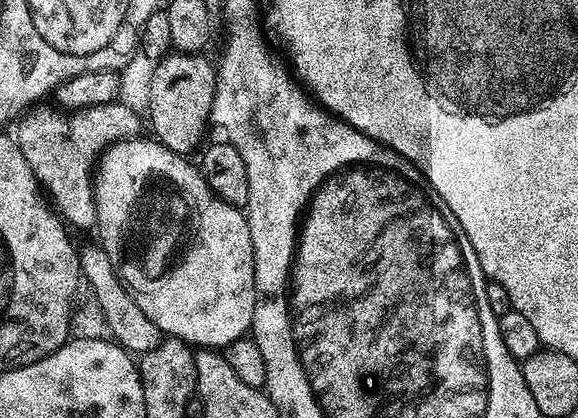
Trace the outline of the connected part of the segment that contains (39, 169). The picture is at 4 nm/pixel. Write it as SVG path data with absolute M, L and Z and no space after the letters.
M122 103L102 105L102 120L93 111L79 111L78 128L74 128L65 111L55 110L53 107L39 107L37 110L27 111L21 117L22 125L16 131L20 150L24 158L28 158L28 166L32 166L34 176L48 191L49 197L51 194L54 198L53 205L71 229L93 229L97 225L96 165L104 149L122 140L135 139L141 133L138 131L144 128L143 117L141 120L128 105Z

